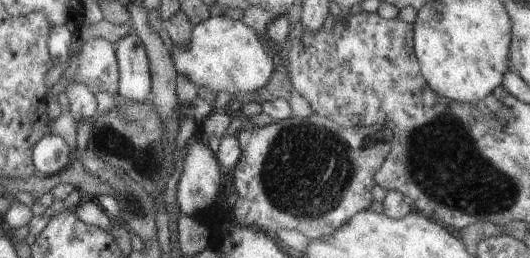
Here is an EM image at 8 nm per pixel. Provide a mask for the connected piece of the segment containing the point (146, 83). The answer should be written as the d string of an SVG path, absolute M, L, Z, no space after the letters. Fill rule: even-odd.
M130 32L124 38L113 44L116 63L118 64L118 89L119 98L134 100L144 104L151 98L150 66L148 54L142 40L135 33Z

